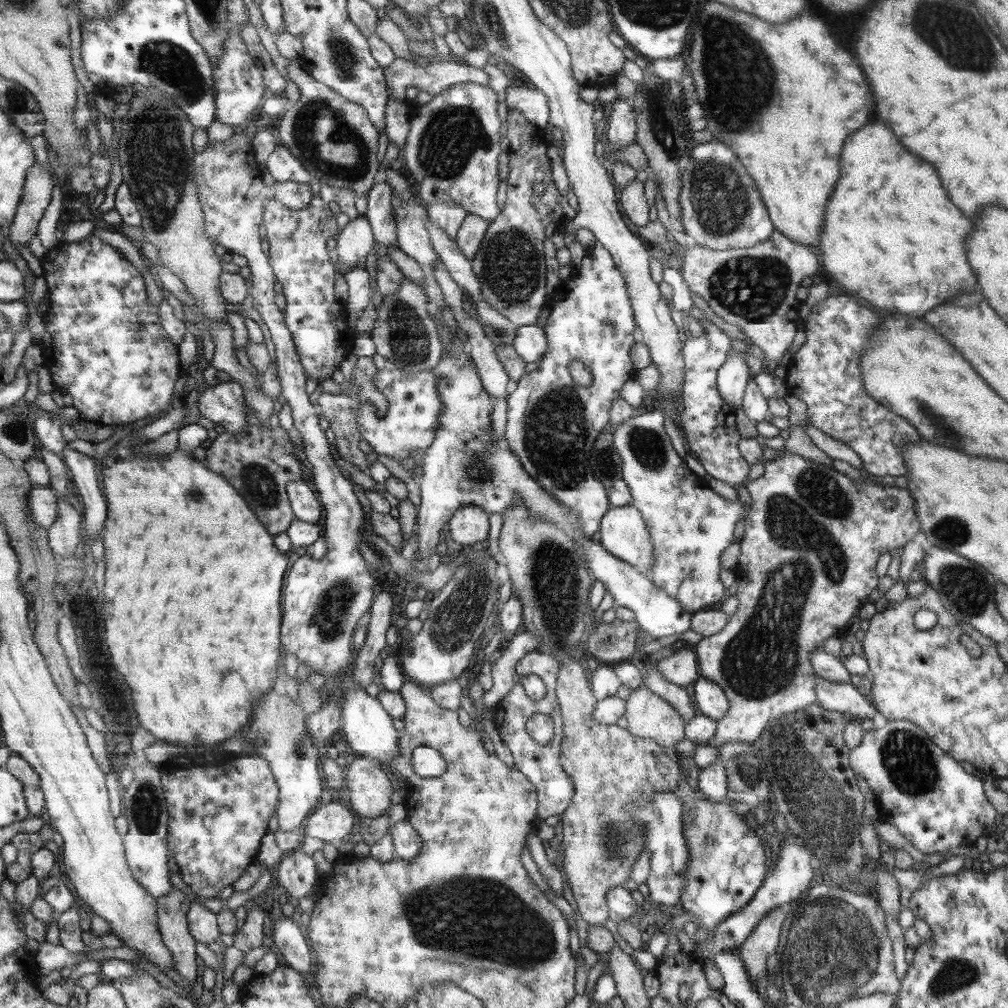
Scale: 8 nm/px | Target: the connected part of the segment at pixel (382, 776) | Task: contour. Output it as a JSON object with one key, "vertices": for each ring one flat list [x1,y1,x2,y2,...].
{"vertices":[[352,755,345,768,350,809,359,818,378,818,392,804,392,784,382,766,376,760]]}

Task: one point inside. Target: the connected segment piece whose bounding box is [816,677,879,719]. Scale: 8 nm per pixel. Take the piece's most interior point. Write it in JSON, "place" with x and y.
{"place":[844,697]}

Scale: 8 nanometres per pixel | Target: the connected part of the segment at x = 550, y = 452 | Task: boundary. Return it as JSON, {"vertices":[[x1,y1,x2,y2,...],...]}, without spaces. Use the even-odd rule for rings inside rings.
{"vertices":[[599,243,586,249,586,255,580,267,573,268,573,277,562,282,556,292,556,304,549,309,549,318,544,323,544,332,548,350,540,366,525,374,518,382,518,388,508,395,506,440,508,448,527,470,532,478,540,482,544,489,556,497,569,512,573,512,581,522,582,533,592,538,598,532,600,520,608,513,608,494,588,470,588,452,596,436,611,423,612,403,620,398,620,393,628,381,637,377,637,370,631,359,634,330,636,330,634,311,628,295,623,274,616,267,613,256],[578,360,593,377,593,384,586,388,577,386,571,376,571,362]]}

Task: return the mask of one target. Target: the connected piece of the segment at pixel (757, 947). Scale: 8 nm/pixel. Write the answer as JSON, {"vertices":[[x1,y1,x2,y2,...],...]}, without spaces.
{"vertices":[[776,906,759,922,750,937,740,945,740,958,744,960,748,976,752,980,764,983,768,976,766,969,767,958,776,952,780,944,780,930,786,918,786,907]]}

